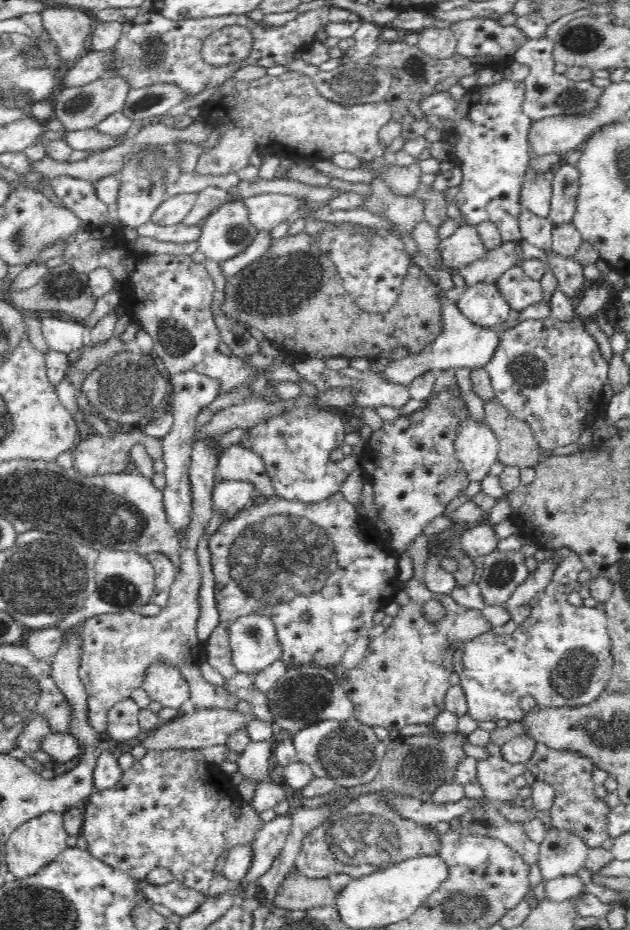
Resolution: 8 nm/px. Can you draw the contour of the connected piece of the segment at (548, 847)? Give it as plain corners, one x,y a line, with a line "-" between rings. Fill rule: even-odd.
539,812
537,816
547,826
547,835
540,843
541,874
549,881
566,874
576,874
585,865
590,847
575,832
556,828
551,823
551,813

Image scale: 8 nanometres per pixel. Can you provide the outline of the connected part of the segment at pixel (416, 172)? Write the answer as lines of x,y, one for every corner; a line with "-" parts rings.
418,159
409,166
400,167
395,164
393,167
382,167
375,173
371,171
373,176
379,176
389,182
396,194
415,194
416,188
421,184
421,173

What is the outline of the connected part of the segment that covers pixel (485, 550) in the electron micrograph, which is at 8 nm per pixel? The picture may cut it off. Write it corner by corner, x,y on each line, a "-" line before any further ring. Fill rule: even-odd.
489,522
467,527
461,534
459,547
464,555
472,558
486,556
496,551
499,539
496,537
493,525

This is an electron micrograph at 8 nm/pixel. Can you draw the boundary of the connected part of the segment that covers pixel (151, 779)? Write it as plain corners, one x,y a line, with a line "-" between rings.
199,749
150,752
138,766
124,771
124,778
112,790
98,791
84,806
82,834
92,857
125,872
134,880
144,880
157,867
170,869
173,877
204,896
209,894
216,862
224,852
255,840
264,822
252,802
246,803
237,792
236,780
223,774
212,763
206,763

